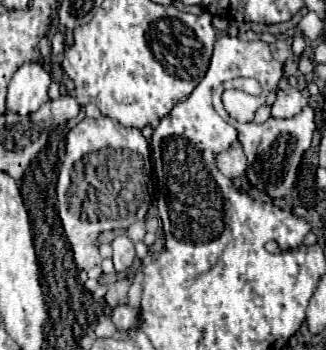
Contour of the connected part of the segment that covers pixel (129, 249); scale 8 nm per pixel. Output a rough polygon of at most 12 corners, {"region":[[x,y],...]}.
{"region":[[120,235],[112,241],[114,269],[118,273],[132,267],[134,243]]}

